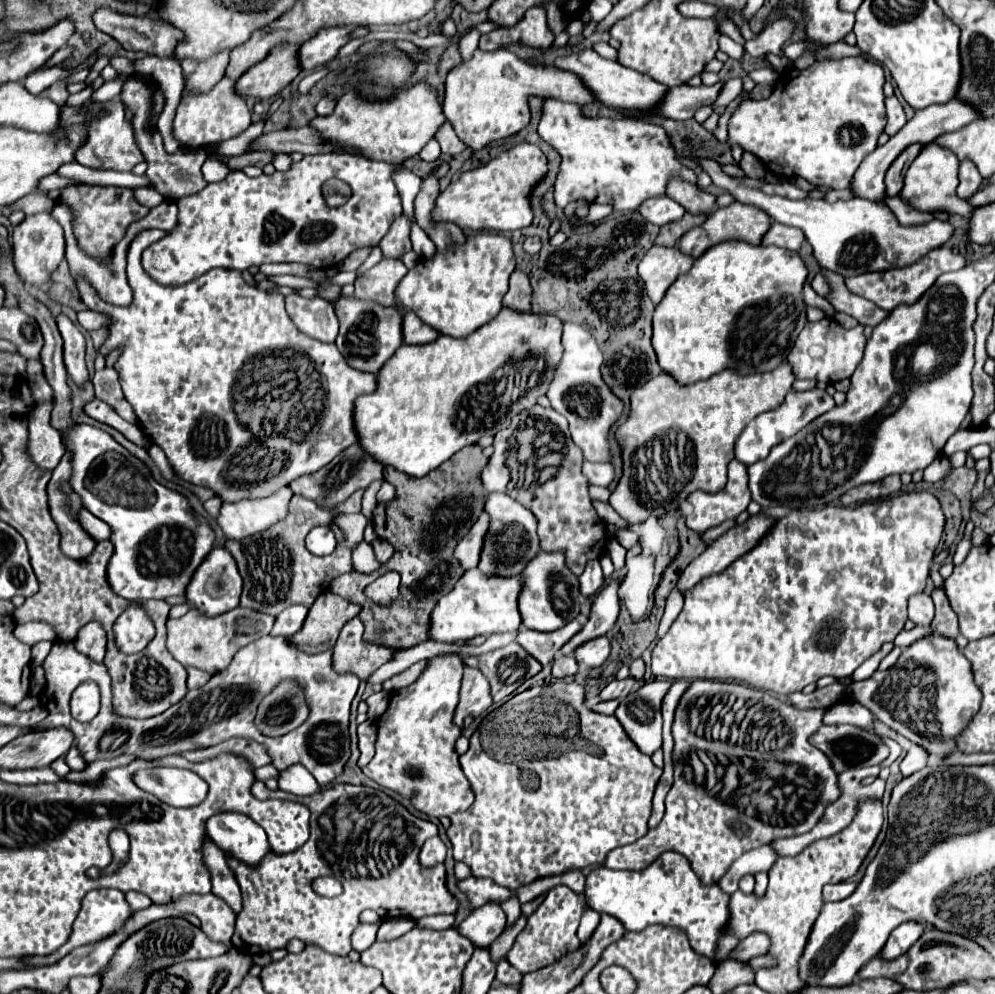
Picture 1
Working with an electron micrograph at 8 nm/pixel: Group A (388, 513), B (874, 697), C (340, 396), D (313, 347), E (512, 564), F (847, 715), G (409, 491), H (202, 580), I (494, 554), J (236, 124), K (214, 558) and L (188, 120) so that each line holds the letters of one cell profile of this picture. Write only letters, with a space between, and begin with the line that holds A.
A G
B
C D
E I
F
H K
J L

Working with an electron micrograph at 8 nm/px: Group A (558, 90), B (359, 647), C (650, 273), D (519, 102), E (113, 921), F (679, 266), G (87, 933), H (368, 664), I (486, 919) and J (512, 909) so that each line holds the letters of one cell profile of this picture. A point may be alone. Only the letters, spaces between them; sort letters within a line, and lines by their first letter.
A D
B H
C F
E G
I
J

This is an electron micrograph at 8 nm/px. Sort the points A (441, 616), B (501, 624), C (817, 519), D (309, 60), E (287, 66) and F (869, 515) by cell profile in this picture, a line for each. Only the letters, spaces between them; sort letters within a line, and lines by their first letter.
A B
C F
D
E

